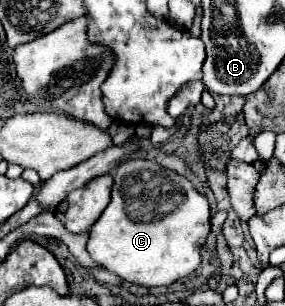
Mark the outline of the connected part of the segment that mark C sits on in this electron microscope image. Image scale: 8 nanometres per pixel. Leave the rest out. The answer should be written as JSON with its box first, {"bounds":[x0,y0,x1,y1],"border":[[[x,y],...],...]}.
{"bounds":[87,159,211,287],"border":[[[145,159],[123,161],[117,167],[113,179],[115,183],[111,191],[111,203],[89,229],[87,251],[91,259],[123,281],[145,287],[171,285],[177,279],[191,275],[201,263],[201,243],[207,239],[211,229],[211,209],[207,197],[199,193],[189,179]]]}

